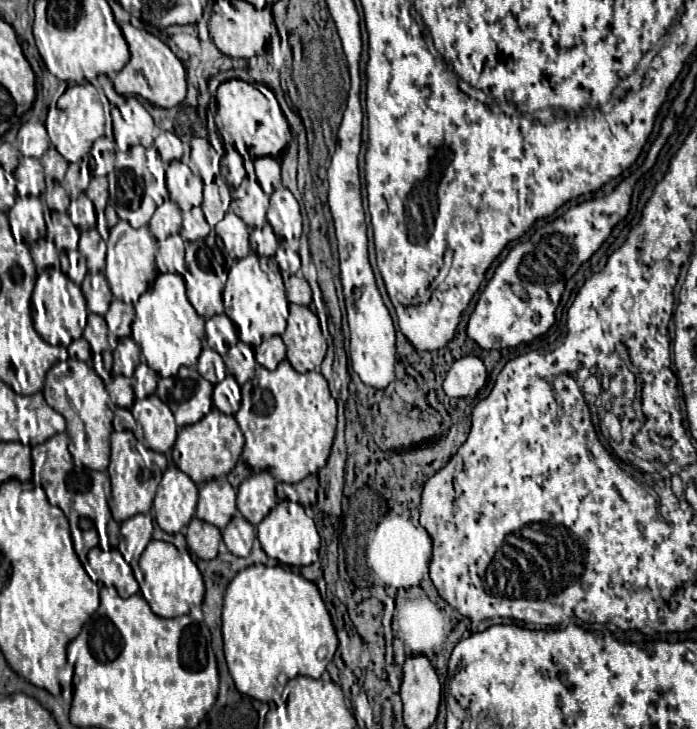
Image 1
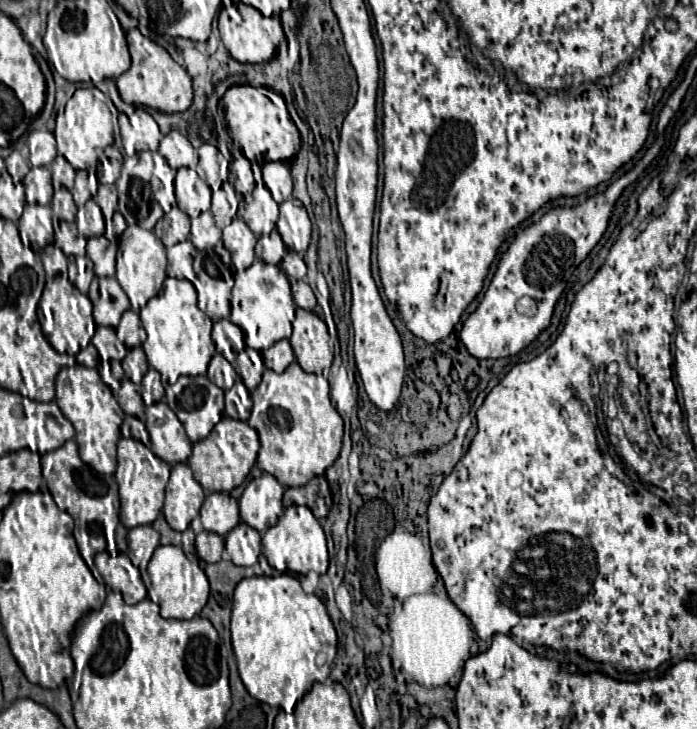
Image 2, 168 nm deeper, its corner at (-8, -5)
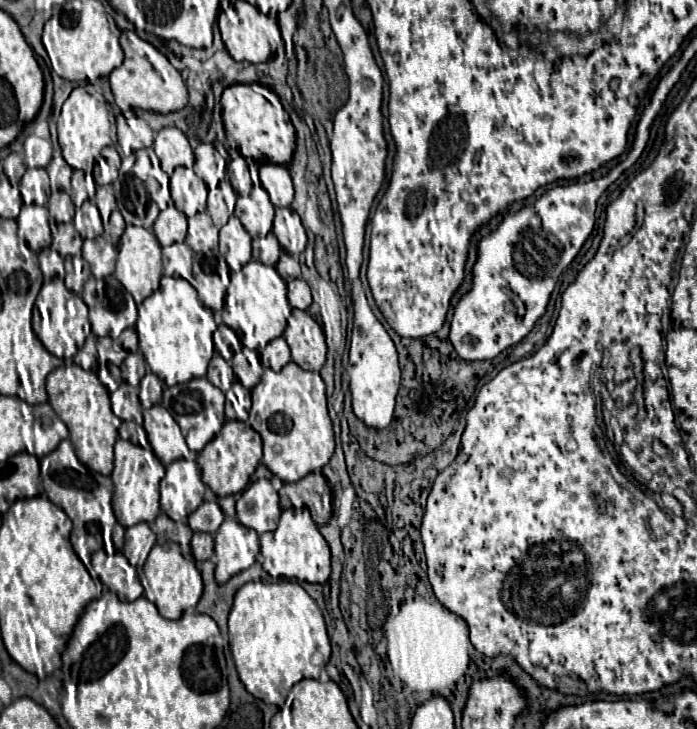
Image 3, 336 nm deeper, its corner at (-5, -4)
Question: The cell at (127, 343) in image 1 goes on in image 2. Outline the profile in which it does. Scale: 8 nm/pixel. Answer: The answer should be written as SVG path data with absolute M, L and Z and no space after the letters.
M135 347L129 350L122 360L122 367L128 379L139 384L149 369L146 354L142 347Z

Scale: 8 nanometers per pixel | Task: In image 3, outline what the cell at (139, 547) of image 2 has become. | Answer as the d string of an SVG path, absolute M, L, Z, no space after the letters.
M135 524L125 530L123 554L135 568L147 560L149 550L155 546L155 534L149 524Z

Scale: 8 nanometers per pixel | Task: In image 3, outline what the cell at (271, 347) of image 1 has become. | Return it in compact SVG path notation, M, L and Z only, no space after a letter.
M275 338L275 340L271 340L271 342L261 350L261 358L263 358L265 366L269 366L271 370L279 372L279 370L291 360L291 356L289 356L289 346L287 346L285 338Z

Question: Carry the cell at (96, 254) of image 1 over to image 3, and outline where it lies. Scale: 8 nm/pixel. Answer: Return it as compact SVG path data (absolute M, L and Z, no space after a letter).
M97 236L93 240L83 242L82 257L89 262L92 276L99 280L103 276L113 274L117 248L107 242L103 236Z

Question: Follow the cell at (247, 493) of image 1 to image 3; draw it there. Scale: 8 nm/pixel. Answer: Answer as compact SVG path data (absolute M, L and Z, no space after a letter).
M267 478L251 482L237 500L237 520L257 534L275 530L279 524L279 494Z

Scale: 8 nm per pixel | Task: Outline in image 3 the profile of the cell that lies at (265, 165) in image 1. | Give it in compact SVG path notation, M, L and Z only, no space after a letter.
M263 164L259 167L259 179L269 192L273 206L291 206L293 202L293 182L289 169L281 164Z

